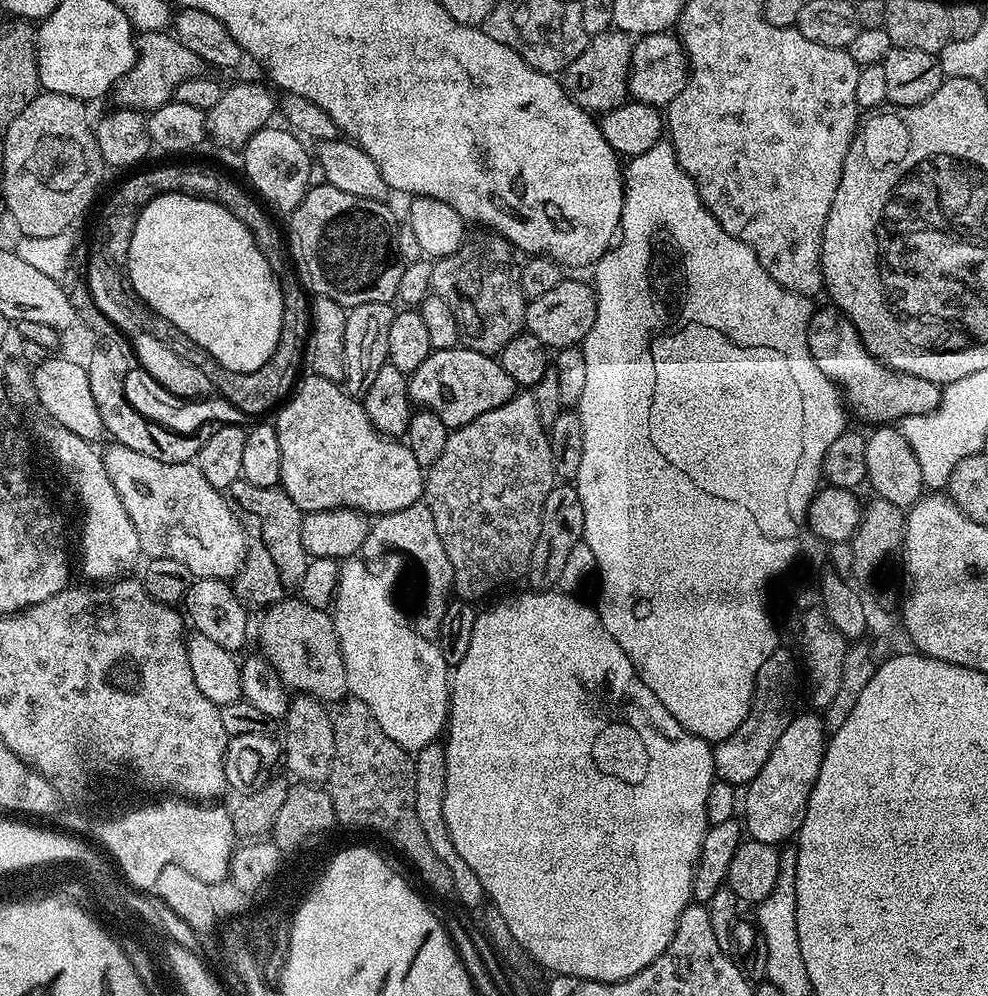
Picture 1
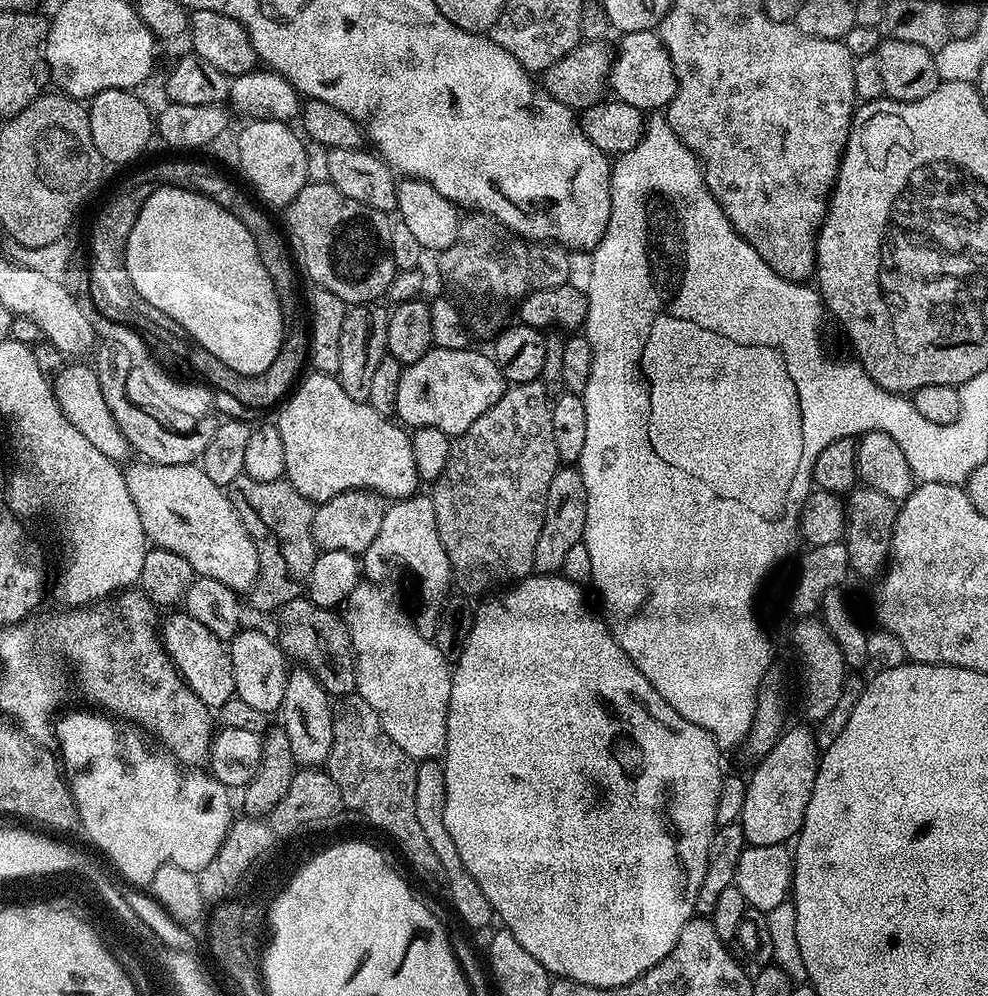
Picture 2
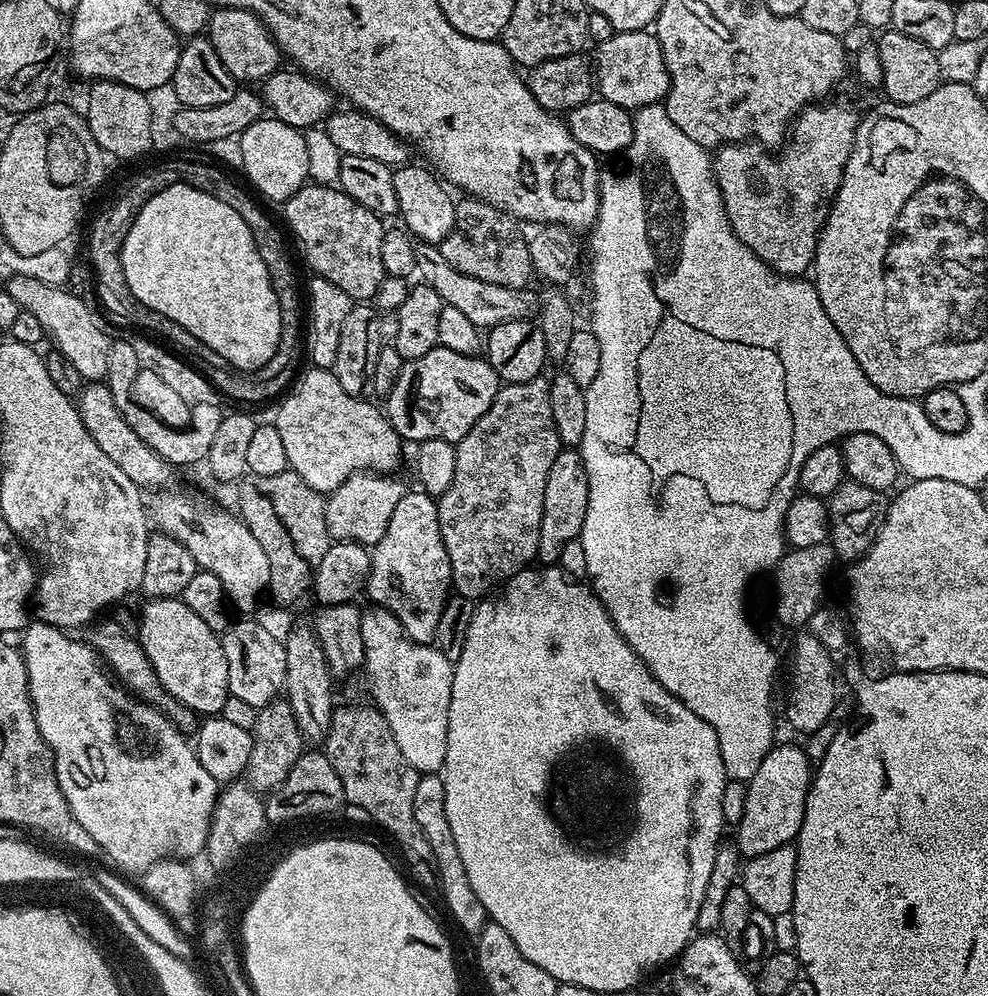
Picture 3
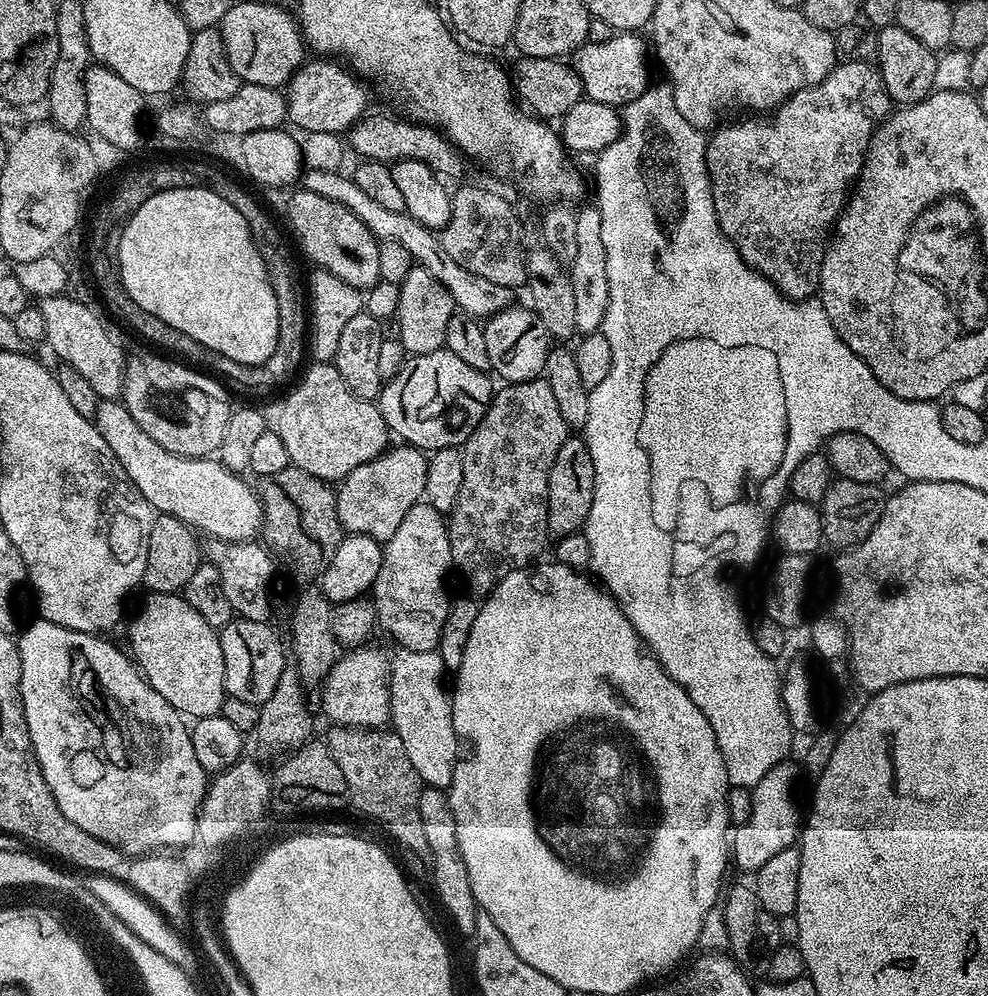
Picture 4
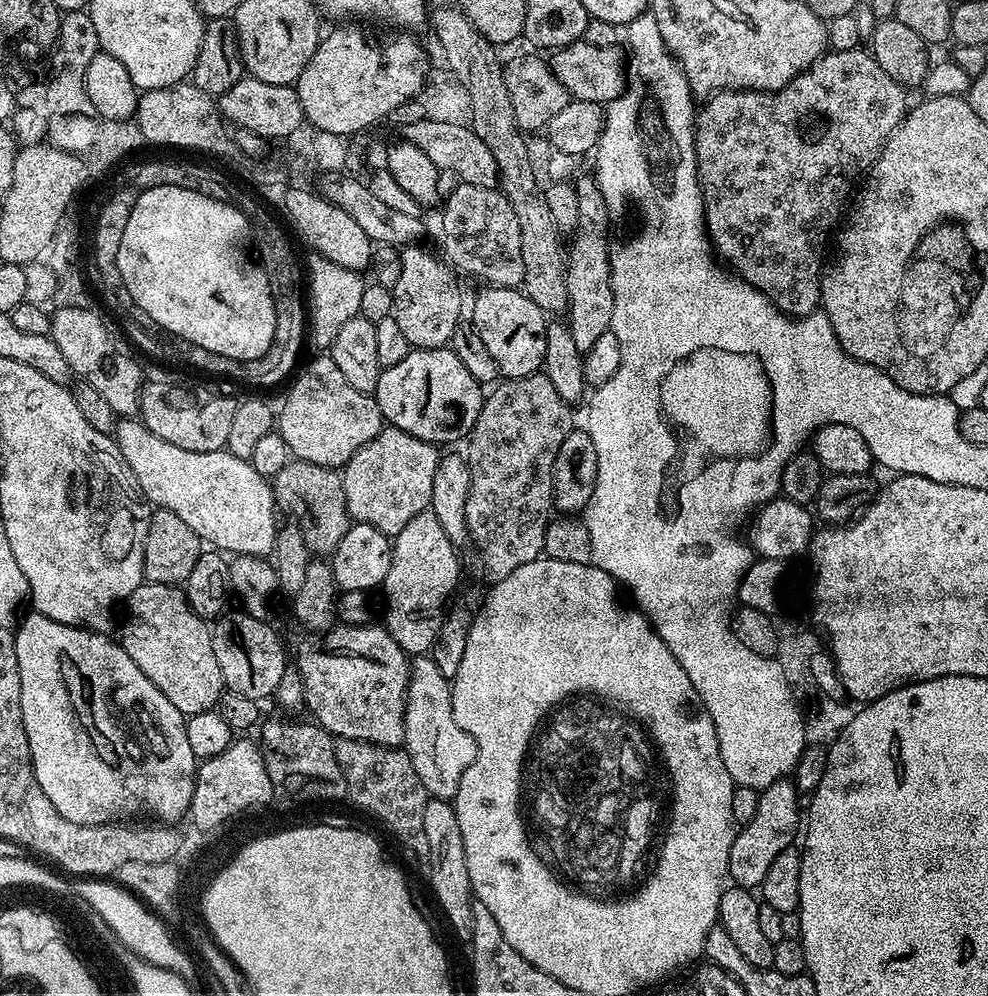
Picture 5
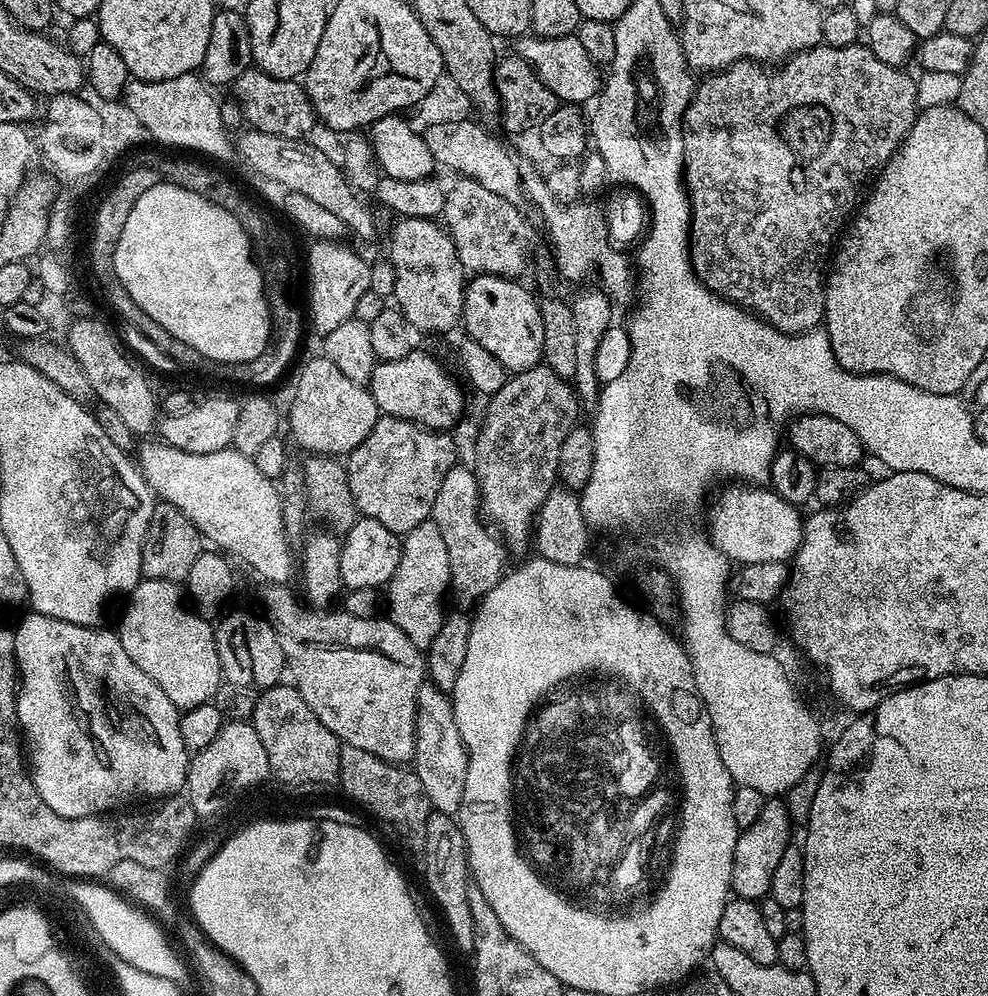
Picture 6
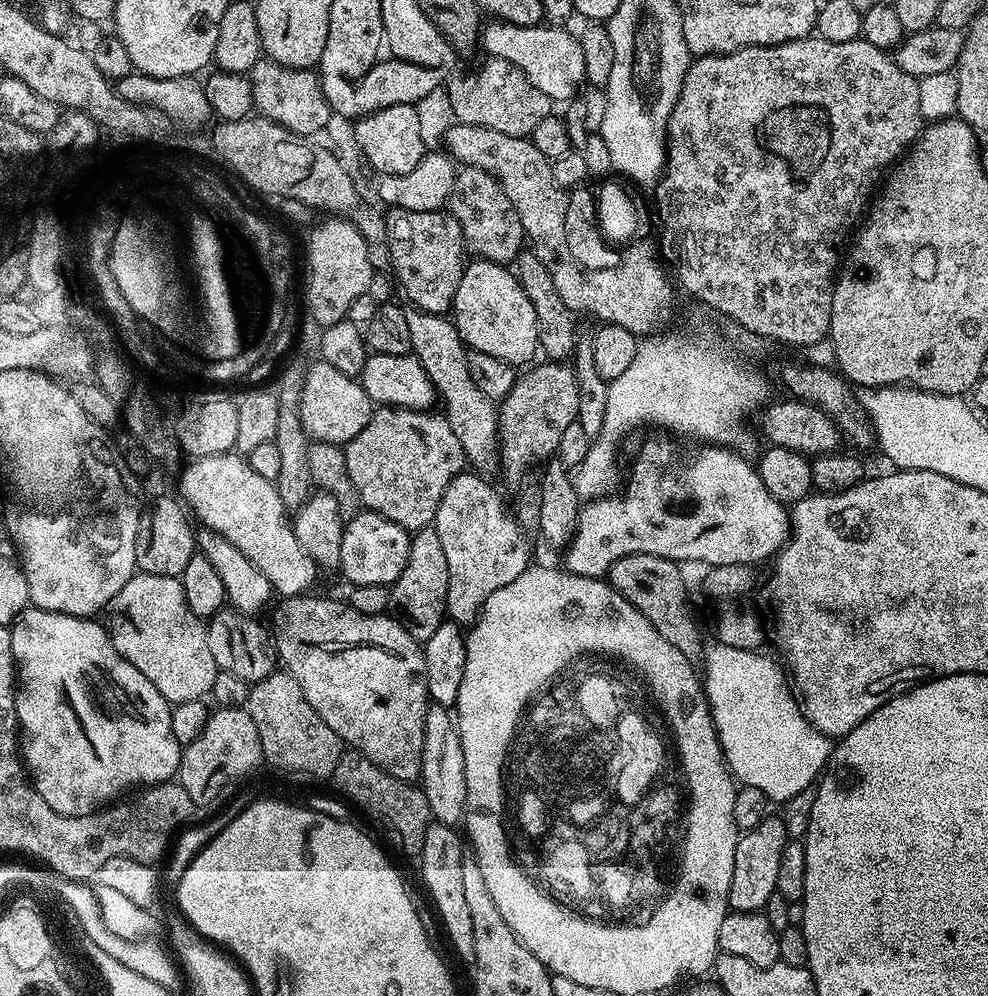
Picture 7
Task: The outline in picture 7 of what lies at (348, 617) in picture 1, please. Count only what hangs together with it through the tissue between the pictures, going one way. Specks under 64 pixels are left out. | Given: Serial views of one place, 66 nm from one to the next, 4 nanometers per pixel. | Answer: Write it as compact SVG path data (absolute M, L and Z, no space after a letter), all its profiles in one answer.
M429 707L424 727L422 770L418 781L430 802L432 819L438 824L459 825L464 819L466 806L466 762L462 758L460 734L456 731L449 709Z

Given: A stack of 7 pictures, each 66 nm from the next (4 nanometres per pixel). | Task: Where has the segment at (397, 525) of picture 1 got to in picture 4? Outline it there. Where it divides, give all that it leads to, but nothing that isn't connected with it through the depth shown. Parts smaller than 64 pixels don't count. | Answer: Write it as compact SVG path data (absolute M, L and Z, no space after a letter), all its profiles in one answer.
M427 502L410 506L398 530L394 530L394 538L383 541L382 547L382 570L378 570L378 578L370 593L379 627L385 628L397 640L400 648L415 652L437 651L442 638L442 622L446 622L450 607L449 597L444 597L444 583L448 580L448 571L451 573L454 568L445 513L434 510L434 506Z

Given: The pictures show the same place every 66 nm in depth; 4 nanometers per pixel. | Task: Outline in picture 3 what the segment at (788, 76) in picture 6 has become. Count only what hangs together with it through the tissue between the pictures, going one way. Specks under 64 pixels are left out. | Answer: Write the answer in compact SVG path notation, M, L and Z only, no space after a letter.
M832 100L821 103L819 106L809 106L792 121L790 125L790 139L783 145L781 156L771 156L771 151L766 150L765 145L759 142L737 142L734 144L722 144L715 149L712 156L712 171L716 174L716 185L722 194L722 202L726 210L726 218L734 230L734 234L753 252L759 260L766 262L770 268L779 275L793 278L805 275L811 269L812 262L816 258L816 237L824 226L824 220L828 217L828 209L832 206L832 201L836 198L836 192L840 189L840 183L844 177L844 167L852 153L854 138L856 137L856 127L860 125L861 113L856 113L856 108L848 100Z

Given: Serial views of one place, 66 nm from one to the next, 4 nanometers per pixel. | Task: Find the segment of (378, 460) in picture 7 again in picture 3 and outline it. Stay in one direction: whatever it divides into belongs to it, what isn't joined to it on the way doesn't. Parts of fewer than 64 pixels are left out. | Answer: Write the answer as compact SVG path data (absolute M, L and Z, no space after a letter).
M355 472L342 486L331 492L326 500L326 526L329 537L333 541L349 540L355 544L374 546L386 534L386 526L390 526L390 517L402 502L406 485L392 474L378 472Z

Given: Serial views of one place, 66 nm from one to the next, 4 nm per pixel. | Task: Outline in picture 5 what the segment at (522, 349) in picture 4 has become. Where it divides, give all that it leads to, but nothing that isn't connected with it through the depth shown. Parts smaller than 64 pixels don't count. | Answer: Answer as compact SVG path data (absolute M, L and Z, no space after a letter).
M481 287L476 301L470 304L470 323L498 362L501 377L517 380L537 375L544 367L549 317L520 288Z

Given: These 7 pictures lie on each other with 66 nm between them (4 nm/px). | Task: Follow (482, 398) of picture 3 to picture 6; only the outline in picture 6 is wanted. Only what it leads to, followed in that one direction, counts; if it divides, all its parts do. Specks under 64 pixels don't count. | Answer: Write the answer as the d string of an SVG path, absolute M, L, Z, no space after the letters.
M420 350L398 358L398 362L379 361L370 381L372 397L383 415L412 420L429 430L452 430L459 422L464 412L465 389L461 388L434 357Z

